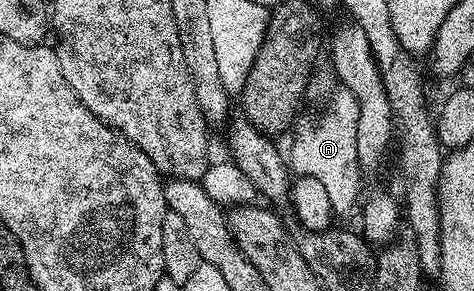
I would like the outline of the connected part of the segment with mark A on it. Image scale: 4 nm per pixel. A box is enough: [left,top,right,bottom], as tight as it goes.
[291,89,363,217]

